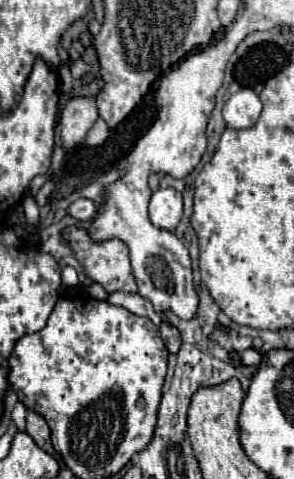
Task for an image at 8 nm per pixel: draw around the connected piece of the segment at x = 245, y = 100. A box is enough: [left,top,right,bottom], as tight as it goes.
[223,87,263,129]

